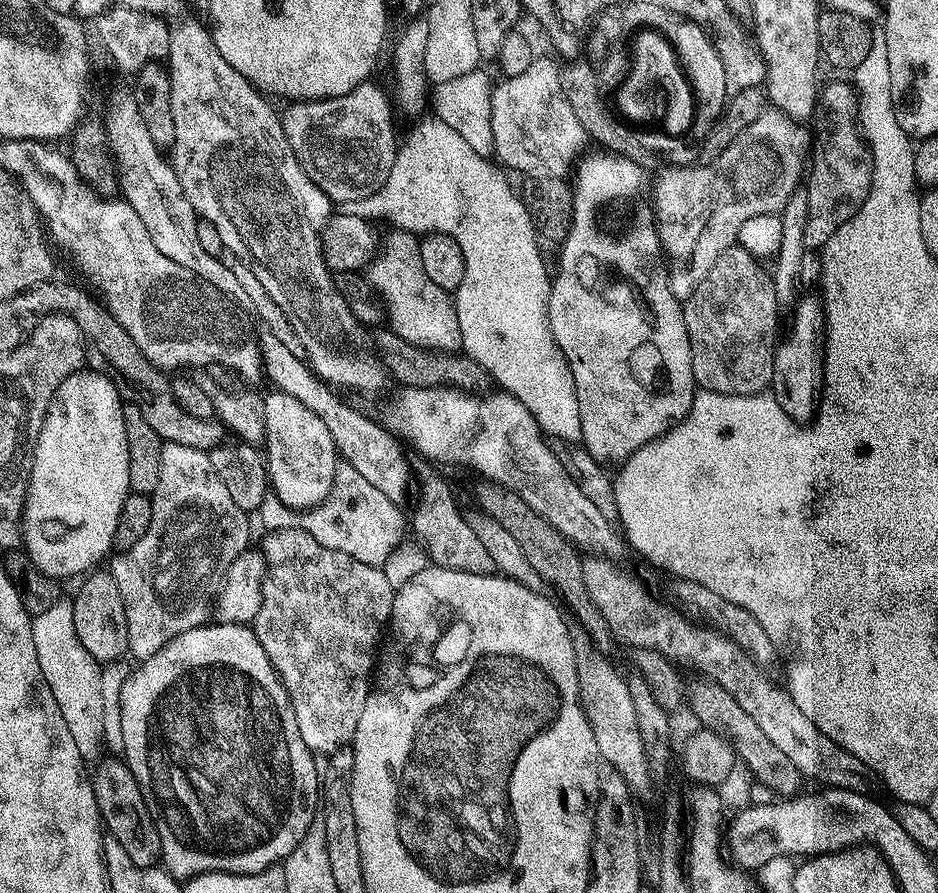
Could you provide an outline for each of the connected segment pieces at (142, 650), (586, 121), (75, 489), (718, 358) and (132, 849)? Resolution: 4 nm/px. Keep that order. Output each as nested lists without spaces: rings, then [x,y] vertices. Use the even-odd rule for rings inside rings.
[[[165,443],[158,486],[150,495],[152,513],[146,534],[142,534],[142,538],[138,538],[138,542],[134,542],[130,550],[113,555],[110,565],[111,574],[121,591],[125,606],[129,632],[127,651],[136,662],[158,654],[158,650],[162,650],[162,646],[166,646],[178,634],[202,628],[213,619],[216,597],[228,579],[230,566],[234,558],[238,558],[238,554],[242,554],[250,544],[249,513],[240,509],[234,498],[230,498],[226,482],[222,482],[222,478],[214,474],[214,466],[210,466],[208,452],[194,446]]]
[[[573,59],[571,62],[559,69],[558,79],[566,102],[570,102],[576,117],[585,131],[592,137],[598,138],[603,147],[630,157],[632,160],[639,161],[645,166],[652,166],[656,160],[656,151],[659,150],[660,144],[648,132],[635,132],[635,127],[629,126],[623,119],[615,115],[604,116],[604,104],[600,101],[600,80],[596,77],[597,69],[588,64],[584,59]]]
[[[81,370],[70,374],[70,378],[58,386],[38,434],[28,495],[24,498],[22,544],[31,560],[48,576],[63,578],[76,576],[79,572],[91,573],[99,565],[96,563],[113,551],[118,514],[122,514],[122,502],[126,502],[130,494],[124,404],[115,383],[117,381],[111,375],[103,372]]]
[[[727,248],[710,266],[710,274],[698,282],[698,290],[683,301],[686,334],[690,338],[692,365],[697,389],[717,392],[725,398],[752,398],[769,387],[772,382],[772,354],[778,343],[776,319],[780,316],[781,301],[776,298],[776,287],[769,269],[764,269],[759,259],[745,248]]]
[[[108,758],[91,773],[94,802],[100,811],[100,819],[107,835],[113,836],[126,850],[130,862],[139,868],[154,868],[161,863],[160,839],[156,829],[155,815],[146,806],[146,798],[138,786],[138,778],[128,769],[127,764],[120,758]]]

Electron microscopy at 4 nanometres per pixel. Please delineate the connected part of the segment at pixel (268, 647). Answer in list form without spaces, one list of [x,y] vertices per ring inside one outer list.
[[[291,526],[281,527],[279,530],[272,530],[272,533],[264,540],[262,545],[264,559],[268,563],[268,570],[264,575],[262,584],[262,606],[258,610],[254,621],[254,631],[262,650],[270,658],[274,670],[280,675],[280,680],[286,686],[288,697],[294,710],[294,718],[298,722],[298,734],[302,734],[302,742],[313,754],[331,754],[339,748],[351,745],[354,734],[358,730],[358,718],[362,718],[362,706],[366,706],[366,698],[370,691],[370,681],[374,676],[374,660],[372,664],[372,651],[376,648],[376,643],[380,640],[380,631],[385,631],[386,625],[392,619],[392,598],[394,589],[390,582],[386,582],[386,574],[383,567],[358,562],[358,558],[350,558],[350,554],[342,554],[342,550],[330,550],[322,546],[314,538],[310,538],[308,532],[302,531],[301,528]]]

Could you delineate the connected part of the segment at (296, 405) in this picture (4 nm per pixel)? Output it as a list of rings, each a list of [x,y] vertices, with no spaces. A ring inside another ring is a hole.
[[[272,390],[272,393],[264,396],[263,422],[264,457],[271,491],[280,499],[285,509],[311,510],[317,508],[332,492],[332,483],[336,477],[340,460],[330,430],[323,425],[322,418],[307,409],[302,402],[279,390]]]

